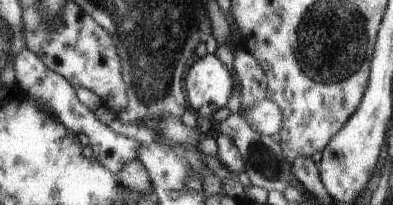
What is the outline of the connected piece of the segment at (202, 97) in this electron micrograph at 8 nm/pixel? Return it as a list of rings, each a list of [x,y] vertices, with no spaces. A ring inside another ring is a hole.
[[[206,53],[205,56],[195,60],[192,66],[188,68],[185,86],[191,110],[195,111],[199,119],[204,123],[212,118],[212,112],[216,112],[218,108],[222,108],[226,104],[228,94],[230,94],[230,90],[233,90],[233,78],[230,78],[230,72],[214,56],[214,53]]]

